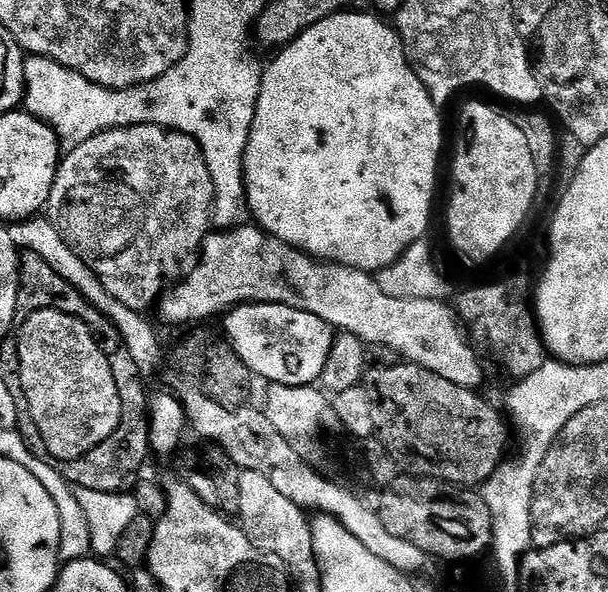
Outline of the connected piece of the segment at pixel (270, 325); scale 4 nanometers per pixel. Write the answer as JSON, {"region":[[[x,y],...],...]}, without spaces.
{"region":[[[241,304],[238,308],[230,308],[224,320],[228,347],[254,377],[262,376],[270,385],[301,388],[318,379],[317,351],[321,344],[317,339],[323,325],[315,314],[282,304]]]}

